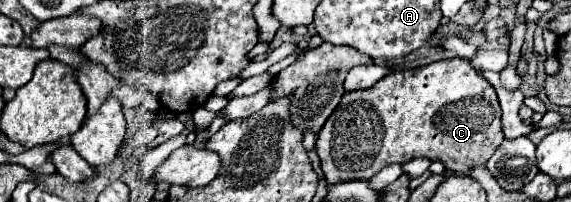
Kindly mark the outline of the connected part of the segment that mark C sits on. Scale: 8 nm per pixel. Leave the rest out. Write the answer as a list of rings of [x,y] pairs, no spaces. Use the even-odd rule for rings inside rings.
[[[446,59],[420,69],[392,71],[366,91],[346,93],[318,131],[316,149],[324,177],[334,185],[348,179],[372,179],[382,167],[406,163],[416,157],[428,157],[430,161],[438,159],[446,169],[470,175],[474,167],[488,163],[502,141],[502,109],[494,87],[466,59]]]

